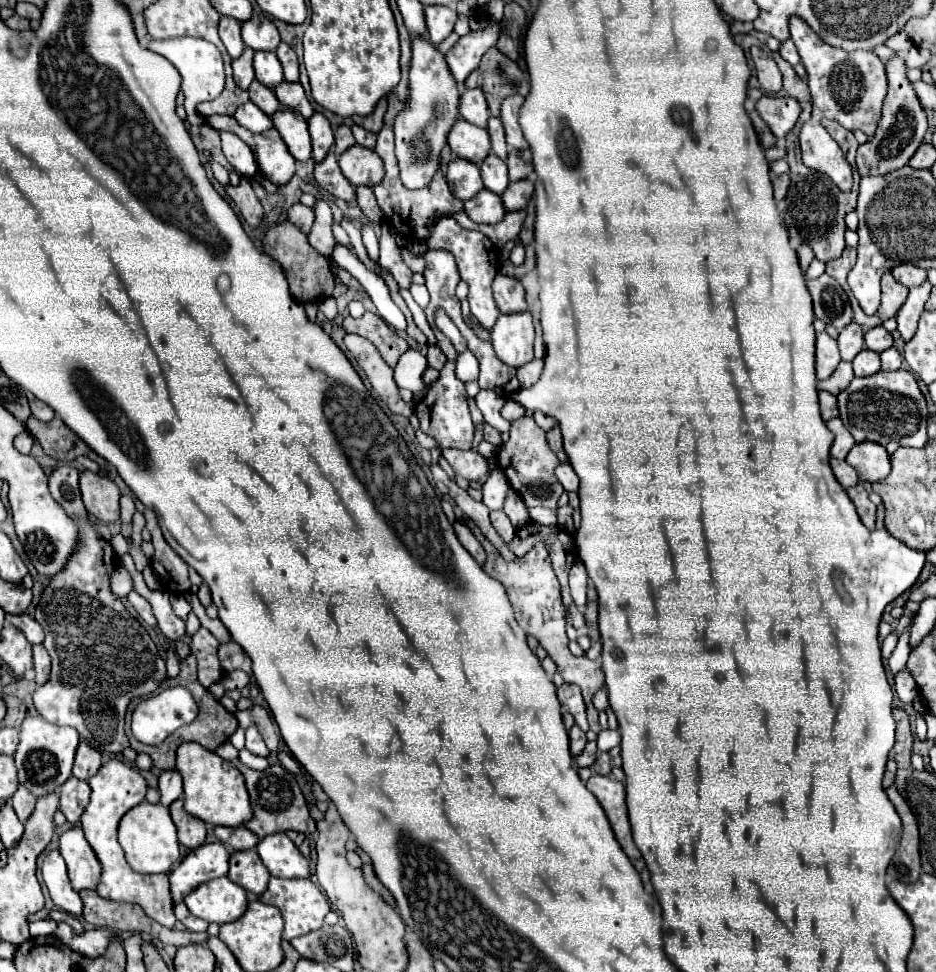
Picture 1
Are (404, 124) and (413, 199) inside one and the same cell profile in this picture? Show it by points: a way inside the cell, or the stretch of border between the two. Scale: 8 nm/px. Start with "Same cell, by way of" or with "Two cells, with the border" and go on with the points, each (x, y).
Two cells, with the border (404, 103), (402, 110), (393, 122), (394, 153), (403, 186), (411, 190), (426, 188), (440, 170)

